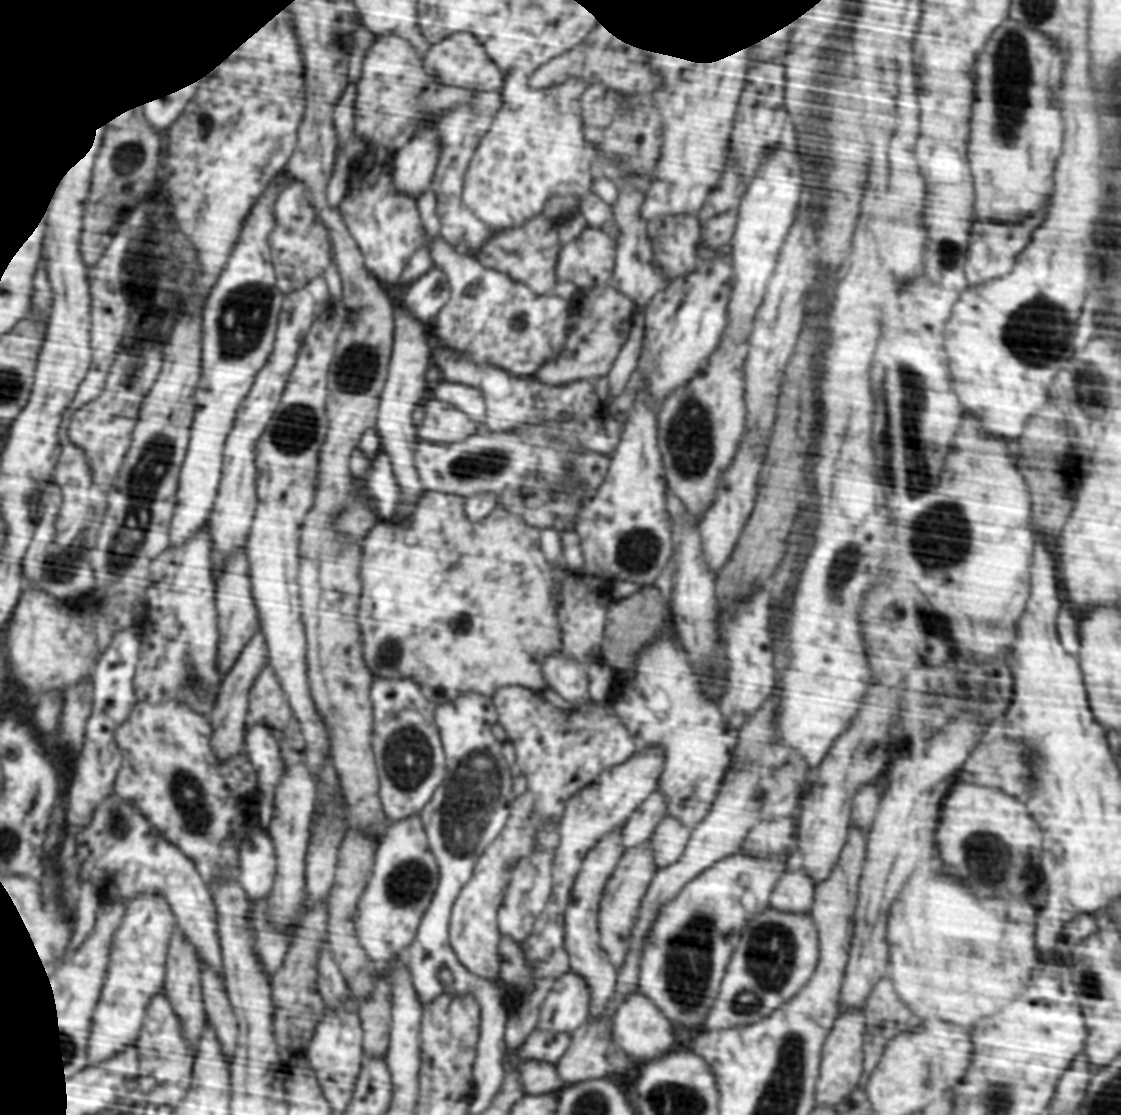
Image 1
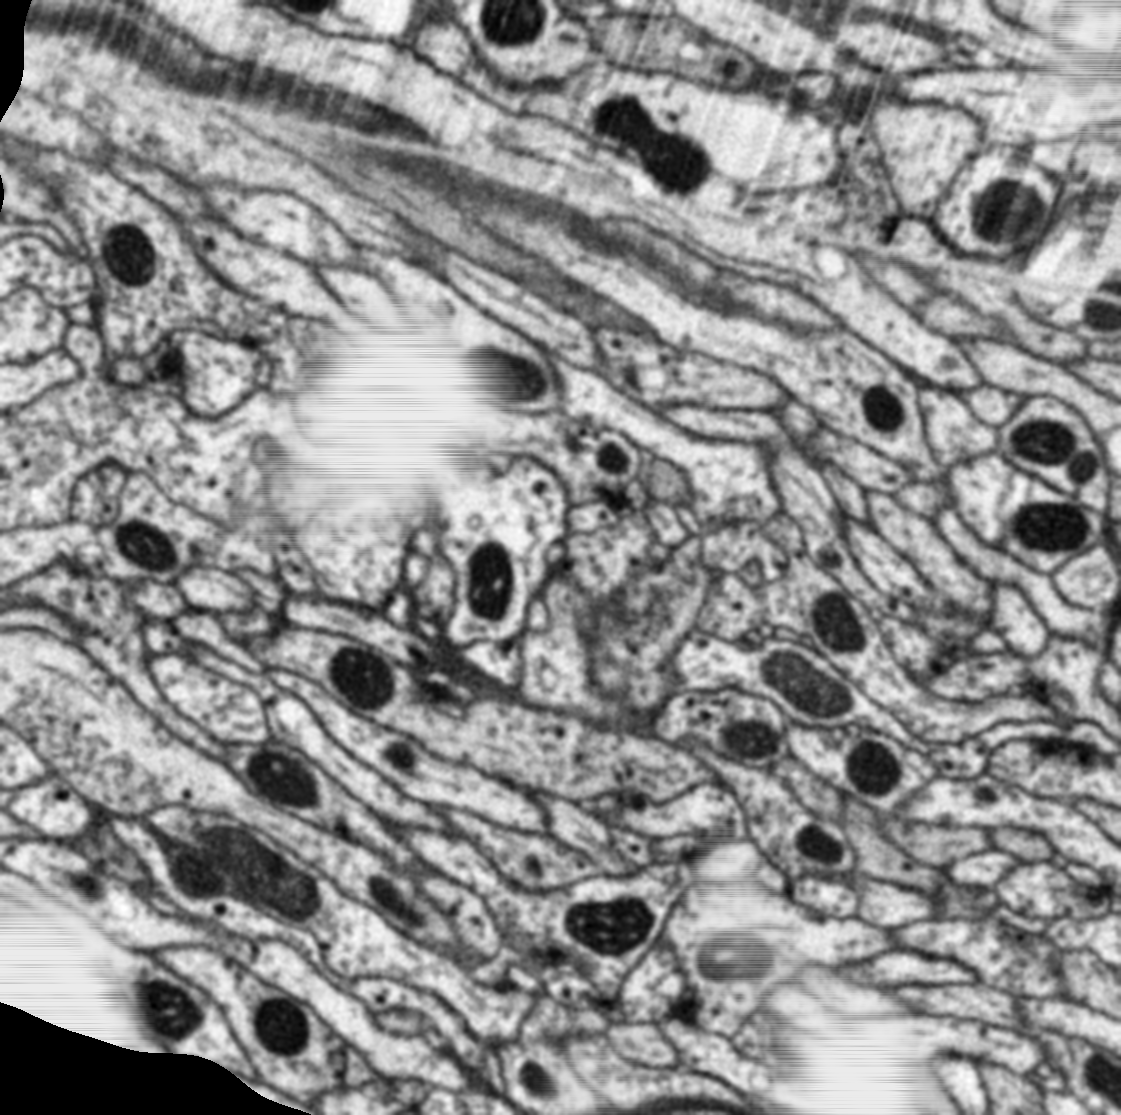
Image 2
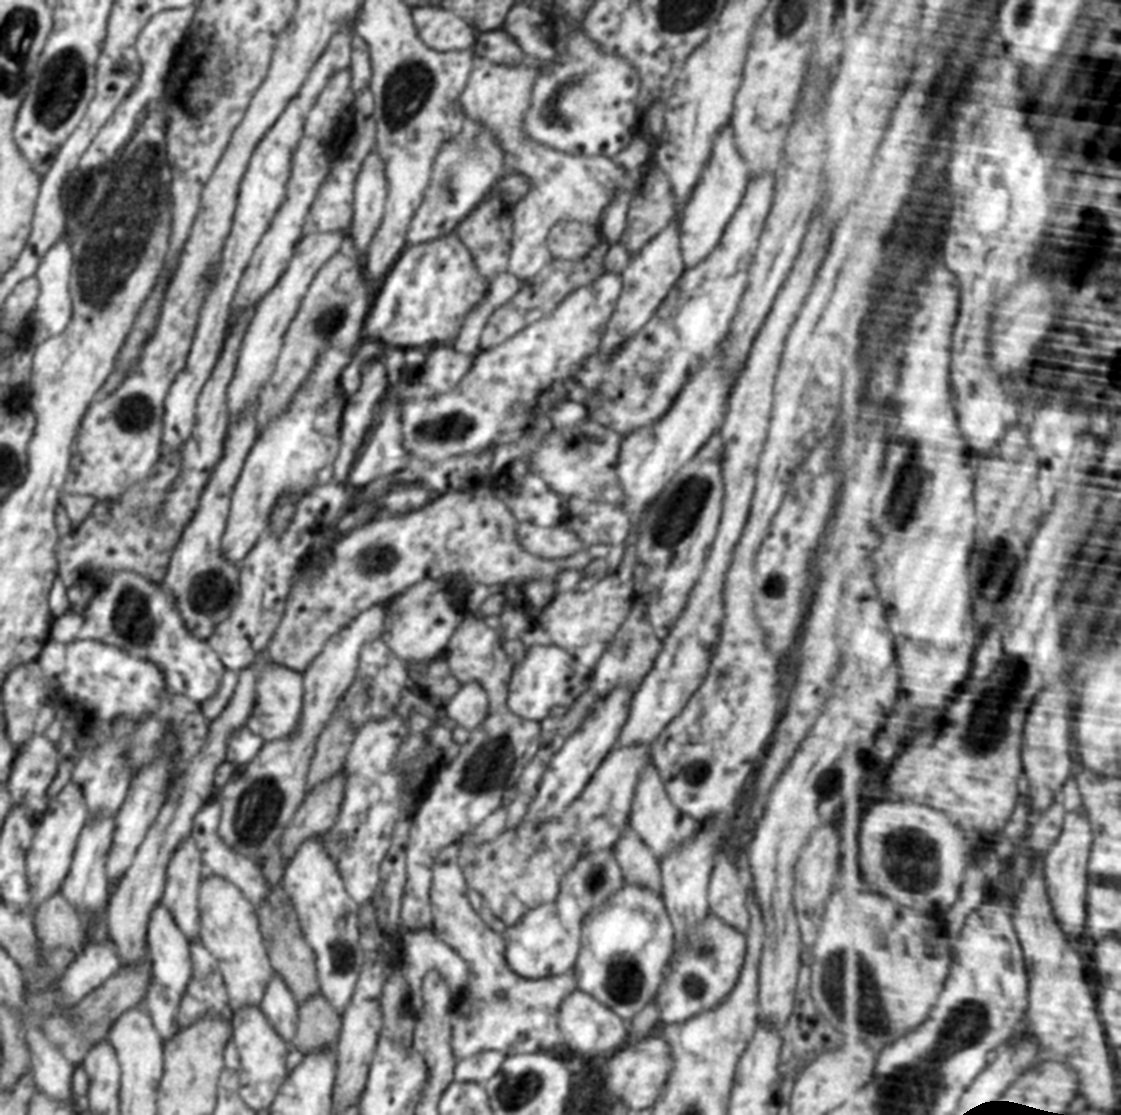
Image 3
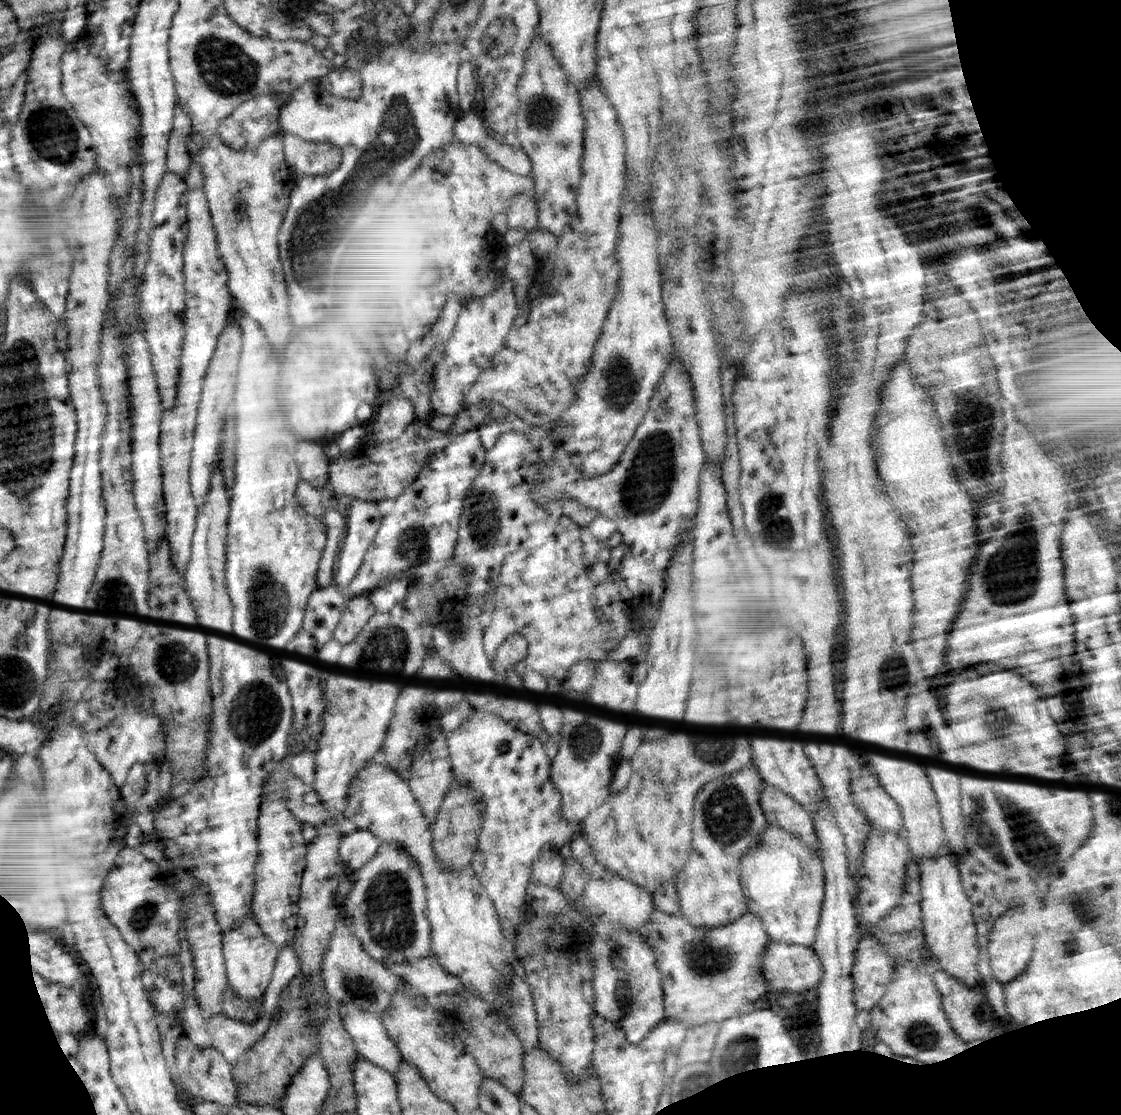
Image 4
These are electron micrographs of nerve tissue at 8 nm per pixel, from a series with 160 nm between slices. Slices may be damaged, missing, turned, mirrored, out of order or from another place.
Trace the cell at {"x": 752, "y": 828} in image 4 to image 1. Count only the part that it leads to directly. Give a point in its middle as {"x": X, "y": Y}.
{"x": 568, "y": 1005}

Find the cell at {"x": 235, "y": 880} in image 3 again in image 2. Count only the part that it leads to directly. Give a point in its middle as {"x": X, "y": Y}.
{"x": 830, "y": 896}

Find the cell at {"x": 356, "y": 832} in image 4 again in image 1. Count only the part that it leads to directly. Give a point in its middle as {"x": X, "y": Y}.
{"x": 264, "y": 752}

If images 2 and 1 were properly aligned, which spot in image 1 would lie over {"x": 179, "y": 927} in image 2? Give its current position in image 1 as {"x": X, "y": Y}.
{"x": 73, "y": 259}

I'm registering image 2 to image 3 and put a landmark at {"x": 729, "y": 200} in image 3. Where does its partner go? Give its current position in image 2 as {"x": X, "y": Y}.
{"x": 326, "y": 253}

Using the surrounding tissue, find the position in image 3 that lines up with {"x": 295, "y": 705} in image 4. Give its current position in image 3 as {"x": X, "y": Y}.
{"x": 250, "y": 602}

